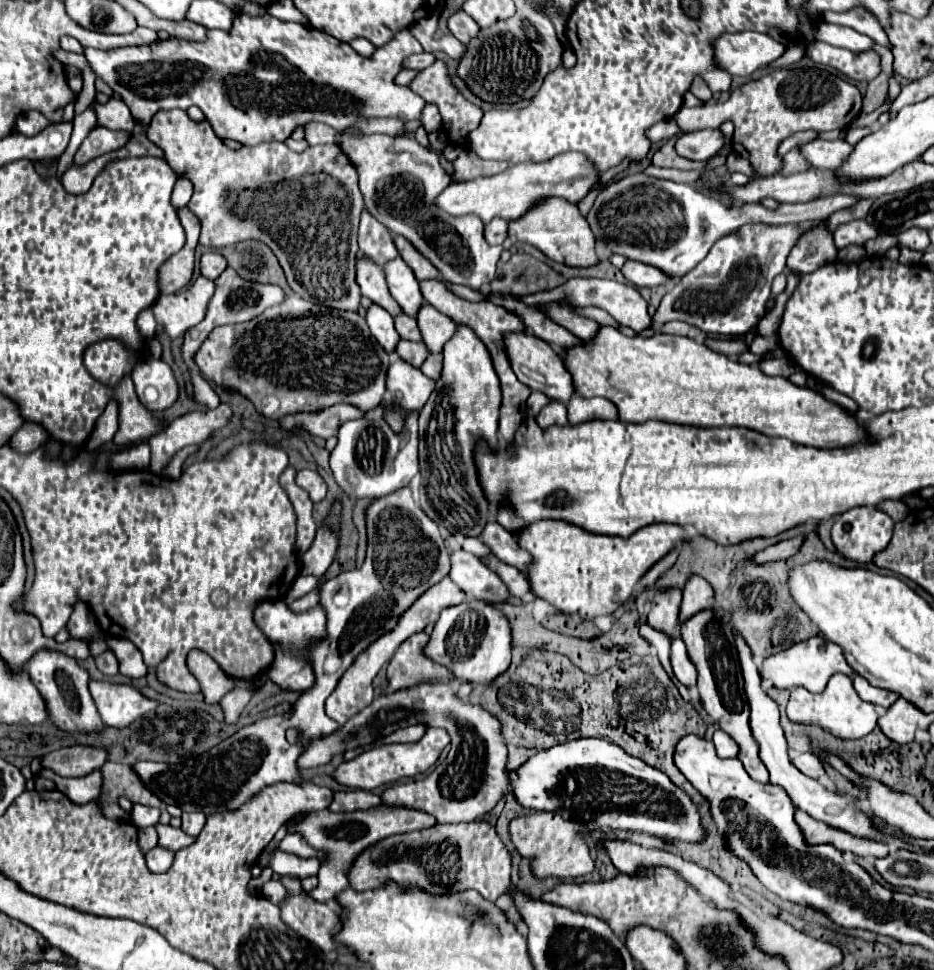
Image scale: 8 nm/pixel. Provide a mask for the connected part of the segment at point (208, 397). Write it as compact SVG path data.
M194 376L194 396L198 402L206 404L208 408L216 408L220 404L220 398L216 396L216 392L210 388L210 384L200 378L200 376Z

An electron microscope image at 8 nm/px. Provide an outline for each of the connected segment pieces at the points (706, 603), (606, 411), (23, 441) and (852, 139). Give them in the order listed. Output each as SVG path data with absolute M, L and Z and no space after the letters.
M692 576L684 588L680 622L688 620L690 616L694 616L704 608L712 608L712 598L714 598L714 590L708 586L708 582L704 582L700 576Z
M574 394L570 402L566 404L568 410L568 422L574 426L578 422L586 422L590 418L598 420L618 420L616 406L606 398L582 398Z
M24 424L14 436L12 436L12 448L18 452L32 452L36 448L42 446L42 438L46 438L44 428L36 426L36 424Z
M866 126L866 128L850 128L850 130L846 132L846 140L854 146L858 140L862 140L864 136L868 136L872 130L874 130L874 128L870 128L870 126Z

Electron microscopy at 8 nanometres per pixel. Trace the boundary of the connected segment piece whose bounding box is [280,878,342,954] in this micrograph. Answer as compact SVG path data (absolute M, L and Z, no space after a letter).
M282 878L290 896L282 902L282 920L302 938L314 942L320 950L330 954L334 950L334 934L342 930L342 920L328 904L312 900L294 878Z

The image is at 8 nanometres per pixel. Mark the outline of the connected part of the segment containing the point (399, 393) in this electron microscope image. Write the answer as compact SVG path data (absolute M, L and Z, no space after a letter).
M396 360L388 368L386 380L390 400L404 412L420 412L434 392L434 380L426 378L418 368L404 360Z

